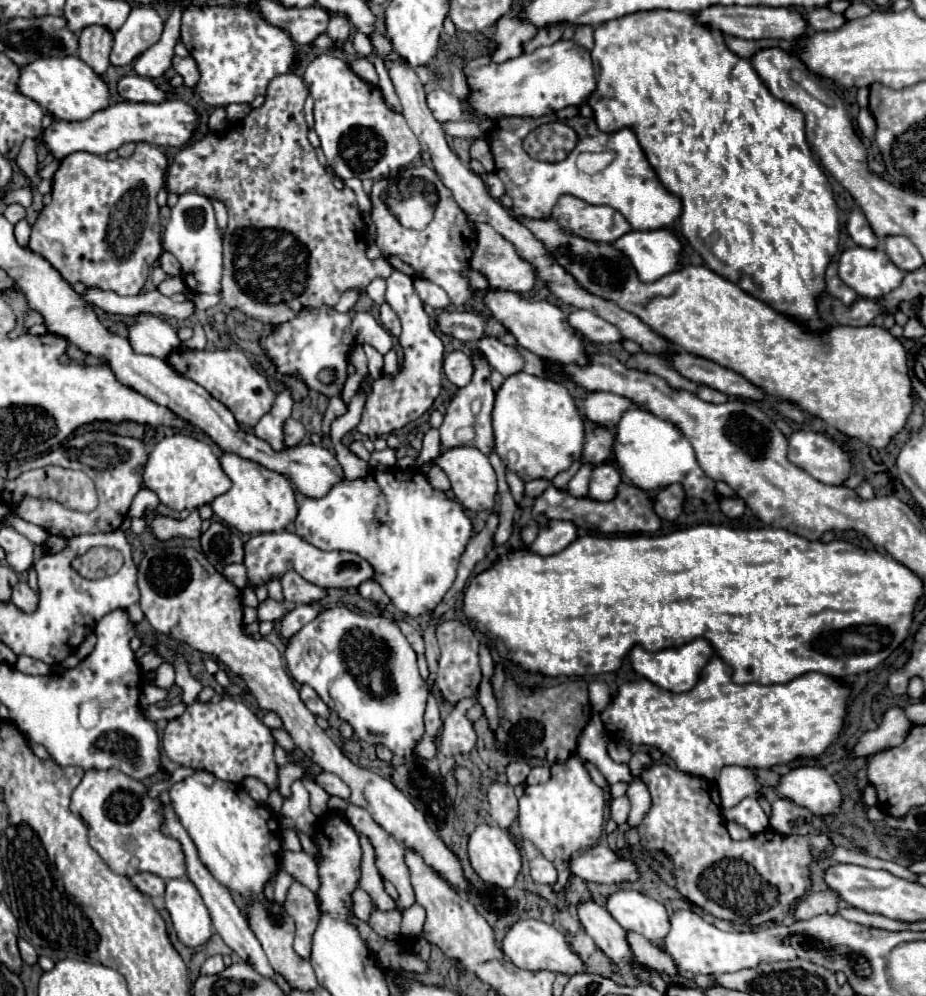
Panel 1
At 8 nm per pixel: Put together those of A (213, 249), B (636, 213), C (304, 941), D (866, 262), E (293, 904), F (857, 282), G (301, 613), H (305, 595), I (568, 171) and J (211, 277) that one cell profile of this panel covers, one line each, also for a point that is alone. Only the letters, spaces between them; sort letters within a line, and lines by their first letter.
A J
B I
C E
D F
G
H

